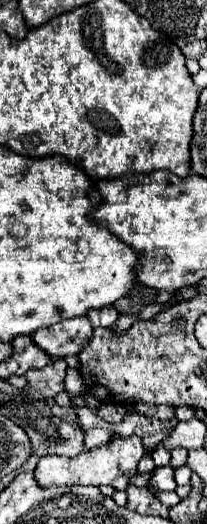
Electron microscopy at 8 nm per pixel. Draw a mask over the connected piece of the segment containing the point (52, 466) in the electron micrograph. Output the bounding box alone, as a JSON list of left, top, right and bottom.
[36,437,138,491]

